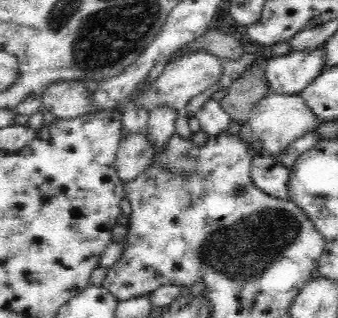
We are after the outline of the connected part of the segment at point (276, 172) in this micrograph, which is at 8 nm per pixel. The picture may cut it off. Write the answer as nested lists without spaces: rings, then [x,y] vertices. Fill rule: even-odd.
[[[269,154],[252,156],[250,177],[253,185],[271,197],[286,199],[290,172],[290,168],[275,162]]]

